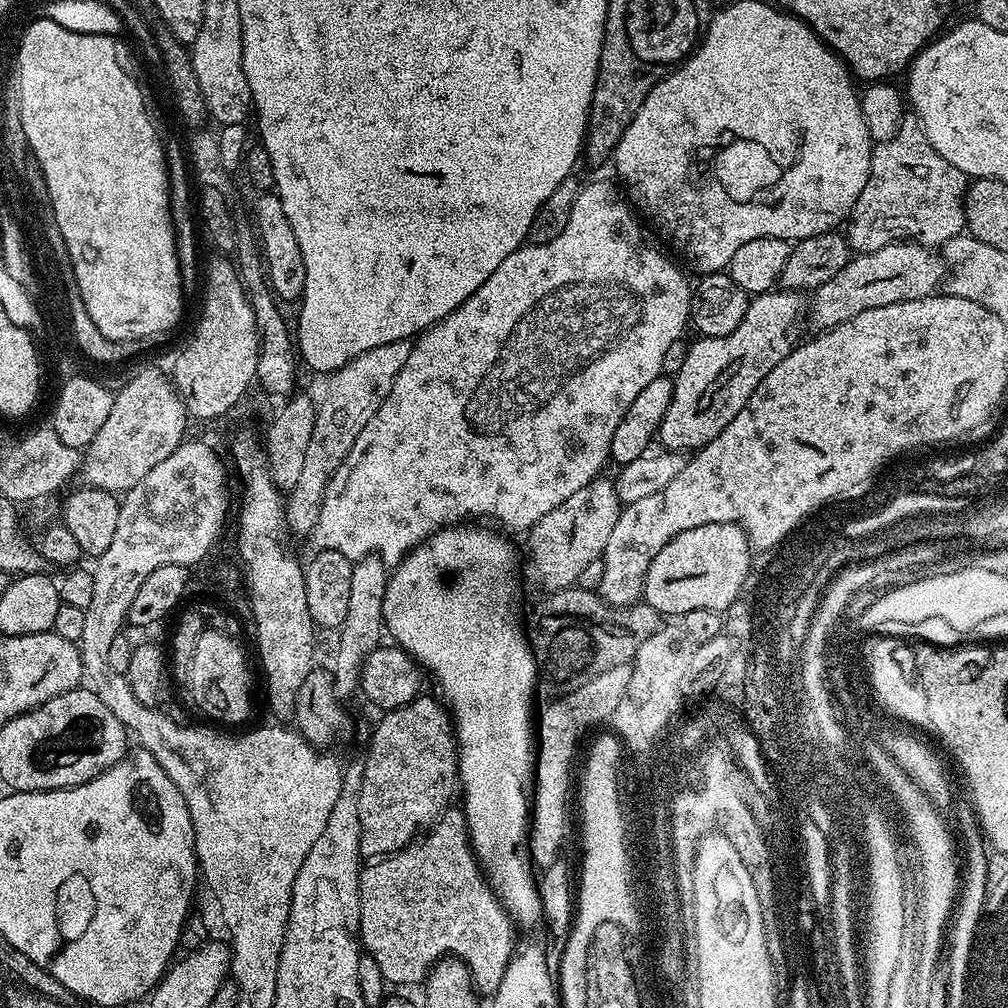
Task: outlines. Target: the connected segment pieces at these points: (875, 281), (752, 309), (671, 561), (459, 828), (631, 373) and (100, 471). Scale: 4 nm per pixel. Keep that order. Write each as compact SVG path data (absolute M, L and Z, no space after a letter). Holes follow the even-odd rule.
M911 242L887 244L882 250L862 252L853 255L850 263L842 266L842 271L834 274L826 286L818 286L810 296L810 320L817 324L817 329L827 330L838 326L842 322L850 322L854 314L862 314L862 310L874 310L878 306L890 306L894 302L910 302L921 300L933 295L943 285L946 279L946 269L943 259L936 256L931 247Z
M773 290L753 295L742 322L725 336L693 339L688 346L682 370L674 374L674 394L670 410L662 418L658 440L667 451L691 454L718 438L746 406L750 394L801 343L800 323L806 320L806 300L801 293Z
M718 522L706 526L694 526L694 530L686 530L678 534L650 562L650 570L646 570L644 579L643 603L654 606L664 618L682 618L688 611L710 610L723 613L741 595L740 587L744 579L750 575L753 567L753 547L748 542L748 535L736 523Z
M449 807L427 832L402 850L373 859L361 867L358 939L366 955L378 962L378 970L382 970L389 985L419 985L439 960L455 958L470 970L477 993L494 994L506 974L506 966L512 961L512 953L518 947L515 931L512 917L492 891L492 885L472 851L468 824L459 807Z
M612 180L585 183L573 202L570 220L558 238L544 245L528 242L506 254L498 270L494 270L462 306L415 337L410 356L394 378L389 396L329 479L314 531L317 549L334 550L353 562L378 554L384 564L395 566L438 529L461 522L480 522L483 516L497 520L512 532L523 533L550 514L550 510L562 506L574 490L582 490L582 486L603 473L600 471L604 463L607 465L610 460L610 438L614 438L622 414L630 410L630 402L638 398L638 393L664 372L662 358L666 358L666 350L685 335L684 327L687 329L690 324L690 280L688 284L687 278L676 269L677 261L671 255L663 256L654 245L644 241L644 232L636 221L637 213L630 207L621 185Z
M154 369L140 372L121 392L115 393L110 418L94 434L82 456L78 469L83 483L113 494L129 492L158 462L170 458L176 447L184 443L190 415L173 387L173 381ZM165 376L165 377L164 377Z

